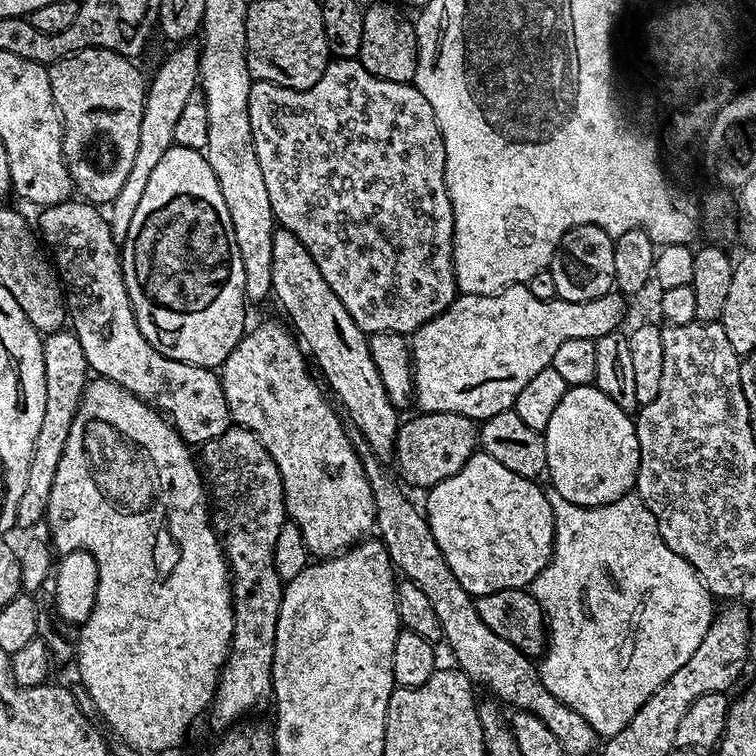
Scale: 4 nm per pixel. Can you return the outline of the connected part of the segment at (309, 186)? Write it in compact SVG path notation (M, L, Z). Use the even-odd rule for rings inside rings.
M333 59L326 66L322 78L318 78L318 82L314 82L314 86L310 86L306 90L283 88L282 86L271 84L265 80L253 80L252 85L250 86L250 102L248 103L248 109L250 110L250 130L254 134L254 150L258 154L258 166L262 166L262 178L266 182L266 191L270 194L270 206L272 207L273 217L278 221L279 227L293 232L298 238L298 242L302 242L302 246L306 246L306 250L310 250L310 258L314 258L318 270L322 270L322 278L326 278L330 290L334 290L334 294L338 294L338 302L342 302L342 306L346 306L350 318L354 318L354 322L359 328L366 334L375 334L377 332L411 334L426 322L433 320L438 314L445 312L445 310L452 305L453 300L455 300L458 295L458 289L456 286L456 267L454 266L454 258L452 257L454 214L452 213L452 203L448 197L446 182L444 181L446 150L444 149L444 143L442 142L440 127L434 118L434 110L430 110L430 102L426 102L426 98L422 98L422 94L415 86L412 84L399 84L398 82L386 82L385 80L380 80L377 76L370 74L364 69L364 67L360 65L359 59Z

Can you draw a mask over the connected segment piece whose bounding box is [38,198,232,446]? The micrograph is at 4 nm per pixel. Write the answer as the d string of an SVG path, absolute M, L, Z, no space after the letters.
M69 198L61 204L49 204L43 209L38 224L38 236L46 245L50 259L60 277L66 301L66 316L71 331L76 333L86 354L89 369L97 377L114 382L130 390L140 400L159 410L174 425L176 432L189 446L203 446L232 424L232 415L226 406L226 394L220 385L220 377L213 369L196 368L174 358L166 358L138 330L136 315L124 285L124 271L120 269L120 248L110 234L105 213L95 204L80 198Z

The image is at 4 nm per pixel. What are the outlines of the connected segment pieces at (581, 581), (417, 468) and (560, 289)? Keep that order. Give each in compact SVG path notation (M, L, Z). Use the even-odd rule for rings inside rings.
M553 487L547 489L554 518L550 562L530 585L544 612L546 651L539 661L540 681L570 710L582 714L597 737L618 734L634 714L698 650L714 615L714 597L703 580L662 538L658 521L642 498L629 494L597 508L566 502Z
M420 412L415 415L409 420L407 417L400 425L394 465L405 485L413 484L427 490L450 478L450 474L458 474L458 470L462 470L462 466L466 466L468 459L478 451L478 424L468 416L453 412Z
M589 224L574 226L574 230L570 230L562 237L550 265L559 299L570 302L590 302L613 291L616 282L613 239L610 234L606 234L606 230Z

